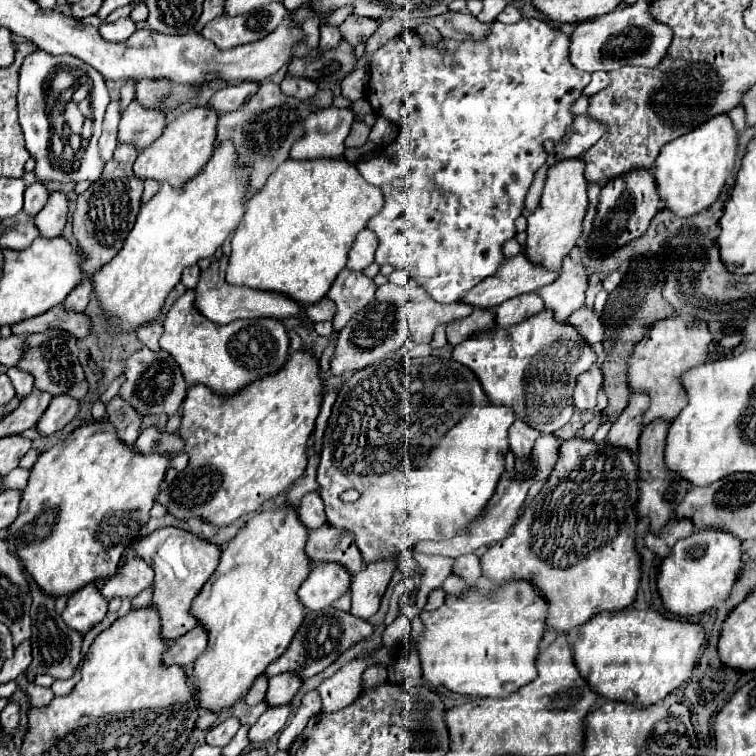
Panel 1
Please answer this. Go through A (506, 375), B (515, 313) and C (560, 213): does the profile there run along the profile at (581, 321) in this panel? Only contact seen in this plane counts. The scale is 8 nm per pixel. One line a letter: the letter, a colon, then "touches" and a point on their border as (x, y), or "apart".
A: touches (578, 333)
B: apart
C: apart

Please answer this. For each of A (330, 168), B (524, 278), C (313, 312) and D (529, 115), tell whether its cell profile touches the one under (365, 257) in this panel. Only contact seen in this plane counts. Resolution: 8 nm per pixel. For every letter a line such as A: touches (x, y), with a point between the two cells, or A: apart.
A: touches (352, 244)
B: apart
C: apart
D: touches (376, 239)

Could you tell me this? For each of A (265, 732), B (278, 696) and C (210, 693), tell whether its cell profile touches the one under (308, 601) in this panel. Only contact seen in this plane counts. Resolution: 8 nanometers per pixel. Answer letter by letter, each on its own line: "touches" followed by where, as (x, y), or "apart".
A: apart
B: apart
C: touches (298, 589)

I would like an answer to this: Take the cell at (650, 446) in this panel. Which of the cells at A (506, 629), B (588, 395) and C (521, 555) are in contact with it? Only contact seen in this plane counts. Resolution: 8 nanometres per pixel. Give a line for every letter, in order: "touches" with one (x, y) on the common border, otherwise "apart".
A: apart
B: apart
C: touches (637, 487)

